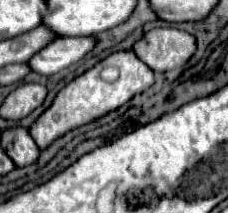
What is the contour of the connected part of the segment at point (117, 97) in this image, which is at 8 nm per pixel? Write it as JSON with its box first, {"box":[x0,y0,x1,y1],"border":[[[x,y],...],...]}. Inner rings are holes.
{"box":[29,50,155,150],"border":[[[119,50],[119,52],[113,52],[109,54],[103,62],[99,62],[97,66],[93,66],[91,70],[83,72],[81,76],[73,78],[67,86],[63,86],[59,90],[59,94],[55,96],[53,104],[31,124],[29,132],[35,140],[35,144],[45,150],[55,138],[63,136],[65,132],[77,128],[77,126],[83,126],[115,108],[119,108],[121,104],[125,104],[127,100],[131,100],[135,94],[143,92],[145,88],[149,88],[153,84],[155,76],[153,76],[153,70],[149,66],[143,66],[143,62],[131,52],[131,50]],[[105,66],[117,66],[119,68],[119,78],[115,82],[105,82],[99,72],[101,68]]]}

